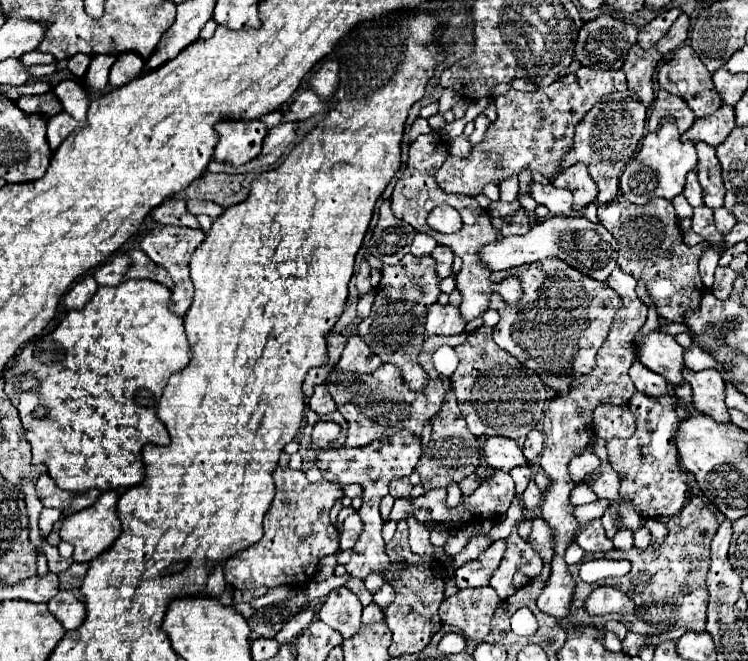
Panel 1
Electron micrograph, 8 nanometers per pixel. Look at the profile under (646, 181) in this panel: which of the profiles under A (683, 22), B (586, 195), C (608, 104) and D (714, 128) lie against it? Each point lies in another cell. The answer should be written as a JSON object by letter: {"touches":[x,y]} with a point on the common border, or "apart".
{"A":"apart","B":"apart","C":{"touches":[629,161]},"D":{"touches":[686,140]}}

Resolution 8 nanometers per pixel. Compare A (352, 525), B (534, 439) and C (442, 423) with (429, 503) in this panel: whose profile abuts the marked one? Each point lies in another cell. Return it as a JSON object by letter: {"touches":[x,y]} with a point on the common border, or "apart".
{"A":"apart","B":"apart","C":{"touches":[436,488]}}

